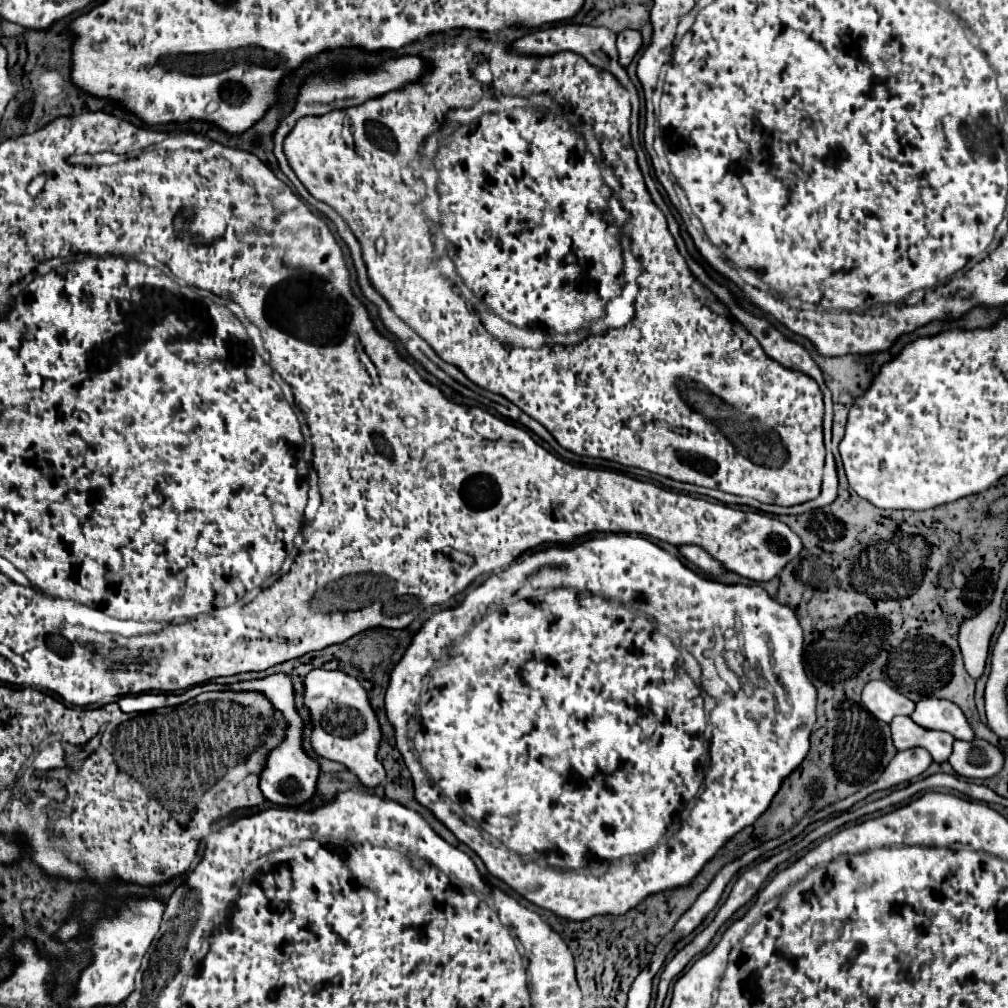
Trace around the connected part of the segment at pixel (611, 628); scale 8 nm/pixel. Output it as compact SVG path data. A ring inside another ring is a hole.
M610 534L610 536L596 536L596 538L590 538L590 540L584 540L584 542L582 542L582 544L576 544L576 545L570 545L570 546L560 546L560 547L552 547L552 548L548 548L548 549L542 549L542 550L541 550L541 551L534 551L534 552L532 552L532 553L531 553L531 554L529 554L529 555L528 555L528 556L526 556L526 557L525 557L525 558L524 558L524 559L521 559L521 560L520 560L520 561L517 561L517 562L516 562L516 563L514 563L514 564L512 564L512 565L511 565L511 567L510 567L510 568L507 568L507 569L504 569L504 570L503 570L503 571L502 571L502 572L500 572L500 573L498 573L498 574L496 574L496 575L495 575L495 574L494 574L494 575L492 575L492 576L491 576L491 577L489 577L489 578L488 578L488 579L487 579L487 580L486 580L486 581L485 581L485 582L484 582L484 583L483 583L483 575L484 575L484 574L481 574L481 575L480 575L480 576L478 576L478 577L477 577L477 578L476 578L476 580L475 580L475 581L474 581L474 582L473 582L473 583L471 583L471 585L470 585L470 586L469 586L469 587L468 587L468 588L467 588L467 589L466 589L466 590L465 590L465 591L463 591L463 592L462 592L462 593L461 593L461 594L460 594L460 595L462 595L462 596L463 596L463 597L462 597L462 598L461 598L461 601L460 601L460 602L459 602L459 603L458 603L458 605L457 605L457 606L456 606L456 607L454 607L454 608L450 608L450 609L448 609L448 608L447 608L447 609L444 609L444 610L440 610L440 612L434 612L434 614L432 614L432 616L430 616L430 618L426 618L426 620L422 620L422 626L420 626L420 630L418 630L418 632L416 632L416 634L414 634L414 636L412 636L412 640L410 640L410 644L408 644L408 648L406 648L406 652L404 652L404 656L402 656L402 658L400 658L400 662L398 662L398 664L396 664L396 666L394 666L394 668L392 668L392 672L390 672L390 682L388 682L388 688L386 688L386 696L384 696L384 708L386 708L386 716L388 716L388 722L390 722L390 724L392 724L392 726L394 726L394 736L396 736L396 746L398 746L398 750L400 750L400 754L402 754L402 756L404 756L404 762L406 762L406 766L408 766L408 770L410 770L410 772L412 772L412 780L414 780L414 798L416 798L416 800L418 800L418 802L420 802L420 804L422 804L422 806L426 806L426 808L428 808L428 810L432 810L432 812L434 812L434 816L436 816L436 818L438 818L438 820L440 820L440 822L442 822L442 824L444 824L444 826L446 826L446 828L448 828L448 830L450 830L450 832L452 832L452 834L454 834L454 836L456 836L456 838L458 838L458 840L460 840L460 842L464 842L464 844L466 844L466 846L468 846L468 848L472 848L472 850L474 850L474 852L476 852L476 854L478 854L478 856L480 856L480 858L482 858L482 862L484 862L484 864L486 864L486 868L488 868L488 872L490 872L490 874L492 874L492 876L496 876L496 878L500 878L500 880L502 880L502 882L506 882L506 884L508 884L508 886L510 886L510 888L512 888L512 890L514 890L514 892L518 892L518 894L520 894L520 896L522 896L522 898L526 898L526 900L528 900L528 902L532 902L532 904L536 904L536 906L538 906L538 908L544 908L544 910L550 910L550 912L552 912L552 914L556 914L556 916L558 916L558 918L566 918L566 920L572 920L572 922L584 922L584 920L590 920L590 918L592 918L592 916L602 916L602 914L610 914L610 916L622 916L622 914L626 914L626 912L628 912L628 910L632 910L632 908L634 908L634 906L638 906L638 904L640 904L640 902L642 902L642 900L644 900L644 898L648 898L648 896L652 896L652 894L658 894L658 892L668 892L668 890L674 890L674 888L680 888L680 886L688 886L688 884L690 884L690 882L692 882L692 880L694 880L694 878L696 878L696 876L698 876L698 872L700 872L700 870L702 870L702 868L704 868L704 864L706 864L706 862L708 862L708 860L710 860L710 858L714 858L714 854L716 854L716 852L718 852L718 850L720 850L720 848L722 848L722 846L724 846L724 844L726 844L726 842L728 842L728 840L730 840L730 838L732 838L732 836L734 836L734 834L738 834L738 832L740 832L740 830L742 830L742 828L746 828L746 826L752 826L752 822L756 822L756 818L758 818L758 816L760 816L760 814L764 814L764 812L766 812L766 808L768 808L768 806L770 806L770 802L772 802L772 798L774 798L774 794L776 794L776 792L778 792L778 790L780 790L780 786L782 786L782 780L784 780L784 778L786 778L786 776L788 776L788 774L792 774L792 772L794 772L794 770L796 770L796 768L798 768L798 766L800 766L800 762L802 762L802 760L804 760L804 758L806 758L806 756L808 756L808 750L810 750L810 734L812 734L812 726L814 726L814 722L816 722L816 688L814 688L814 686L812 686L812 682L810 682L810 680L808 680L808 676L806 676L806 672L804 672L804 662L802 662L802 644L804 644L804 636L802 636L802 628L800 628L800 624L798 624L798 618L796 618L796 614L794 614L794 612L792 612L792 610L790 610L790 608L788 608L788 606L784 606L784 604L778 604L778 602L776 602L776 600L772 600L772 598L770 598L770 596L768 596L768 592L766 592L766 590L764 590L764 588L762 588L762 586L744 586L744 584L722 584L722 582L716 582L716 580L708 580L708 578L704 578L704 576L700 576L700 574L696 574L696 572L692 572L692 570L690 570L690 568L686 568L686 566L684 566L684 564L682 564L682 562L680 562L680 560L678 560L678 558L676 558L676 556L674 556L674 554L670 554L670 552L668 552L668 550L664 550L664 548L660 548L660 546L658 546L658 545L656 545L656 544L655 544L655 543L654 543L654 542L652 542L652 541L650 541L650 540L646 540L646 538L642 538L642 536L632 536L632 534ZM735 614L738 614L738 618L740 618L740 622L742 622L742 627L741 627L741 630L742 630L742 637L743 637L743 640L744 640L744 645L743 645L743 646L744 646L744 648L743 648L743 653L744 653L744 657L746 657L746 658L747 658L747 657L748 657L748 658L749 658L749 656L750 656L750 654L752 654L752 656L753 656L753 657L755 657L755 659L756 659L756 660L757 660L757 670L758 670L758 672L759 672L759 673L760 673L760 674L761 674L761 675L762 675L762 679L761 679L761 682L760 682L760 684L759 684L759 685L758 685L758 686L756 686L756 687L753 687L753 689L754 689L754 694L753 694L753 696L752 696L752 697L749 697L749 698L746 698L746 694L745 694L745 692L744 692L744 690L743 690L743 688L741 688L741 689L740 689L740 690L739 690L739 691L738 691L738 692L737 692L737 693L735 693L735 694L734 694L734 692L733 692L733 691L732 691L732 690L731 690L731 689L730 689L730 687L729 687L729 685L728 685L728 684L727 684L727 682L726 682L726 681L725 681L725 680L724 680L724 679L723 679L723 678L722 678L722 677L721 677L721 676L720 676L720 675L719 675L719 673L718 673L718 672L716 672L716 666L715 666L715 665L714 665L714 662L713 662L713 660L714 660L714 657L715 657L715 654L716 654L716 653L717 653L717 654L718 654L718 652L719 652L719 651L718 651L718 650L721 650L721 646L723 646L723 644L724 644L724 641L725 641L725 639L724 639L724 637L727 637L727 636L728 636L728 635L730 635L730 636L728 636L728 637L731 637L731 634L732 634L732 635L733 635L733 634L735 634L735 621L734 621L734 620L735 620ZM698 662L700 662L700 666L702 666L702 688L704 688L704 692L708 692L708 694L710 694L710 696L714 696L714 698L716 698L716 700L718 700L718 706L716 706L716 708L714 708L714 710L712 710L712 712L710 712L710 722L712 722L712 726L714 726L714 732L712 732L712 740L710 740L710 741L709 741L709 745L708 745L708 749L709 749L709 762L708 762L708 765L707 765L707 768L706 768L706 770L705 770L705 772L702 772L702 768L704 768L704 762L706 762L706 758L708 758L708 750L706 750L706 738L704 738L704 730L706 730L706 712L704 712L704 698L702 698L702 696L700 696L700 688L698 688L698 686L696 686L696 684L694 684L694 682L695 682L695 681L697 681L697 680L698 680L698 681L700 681L700 683L701 683L701 677L700 677L700 675L701 675L701 672L700 672L700 670L699 670L699 669L700 669L700 666L699 666L699 665L698 665ZM416 714L418 714L418 716L420 716L420 728L418 728L418 730L416 730L416 734L414 734L414 738L412 738L412 748L414 748L414 750L412 750L412 748L410 748L410 742L408 742L408 736L406 736L406 726L408 726L408 722L410 722L410 718L414 718L414 716L416 716ZM704 774L706 774L706 788L704 788L704 792L702 792L702 794L700 794L700 796L698 796L698 798L696 798L696 794L698 794L698 790L700 790L700 786L702 786L702 780L704 780ZM694 798L696 798L696 804L694 804L694 806L696 806L696 808L698 808L698 814L690 814L690 816L686 816L686 818L684 818L684 820L682 820L682 824L680 824L680 828L678 828L678 830L676 830L676 832L672 832L672 834L666 834L666 832L668 832L668 828L670 828L670 826L672 826L672 824L674 824L674 820L676 820L676 818L678 818L678 816L680 816L680 812L682 812L682 808L684 808L684 806L686 806L686 804L688 804L688 802L692 802L692 800L694 800ZM464 818L468 818L468 820L472 820L472 822L474 822L474 826L476 826L476 828L474 828L474 830L464 830ZM492 838L494 838L494 840L498 840L498 842L500 842L500 844L502 844L502 846L504 846L504 848L500 848L500 846L492 846ZM638 856L642 856L642 858L640 858L640 860L638 860L638 862L636 862L636 864L626 864L626 862L622 862L622 860L624 860L624 858L638 858ZM536 860L544 860L544 862L546 862L546 864L544 864L544 866L540 866L540 864L536 864ZM590 862L610 862L610 866L608 866L608 870L606 870L606 872L604 872L604 874L602 874L602 876L600 876L600 878L596 878L596 876L592 876L592 874L588 874L588 872L584 872L584 870L582 870L582 868L586 868L586 866L588 866L588 864L590 864Z

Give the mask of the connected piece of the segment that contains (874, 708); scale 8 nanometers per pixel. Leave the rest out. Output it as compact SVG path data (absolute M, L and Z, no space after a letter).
M872 680L862 690L862 704L882 722L890 722L894 716L904 714L910 716L914 710L914 702L908 700L898 690L890 688L884 680Z

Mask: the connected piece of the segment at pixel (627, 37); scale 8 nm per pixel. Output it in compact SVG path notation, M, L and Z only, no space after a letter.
M624 30L624 32L618 34L616 50L618 50L620 66L628 66L630 64L630 60L638 52L640 44L642 44L642 38L640 38L640 32L636 32L636 30Z

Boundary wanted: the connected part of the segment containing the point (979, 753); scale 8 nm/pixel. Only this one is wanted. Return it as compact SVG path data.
M956 740L948 758L954 772L962 778L992 778L1004 766L1004 754L986 740Z

